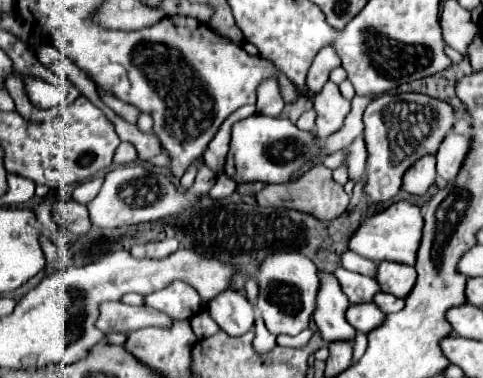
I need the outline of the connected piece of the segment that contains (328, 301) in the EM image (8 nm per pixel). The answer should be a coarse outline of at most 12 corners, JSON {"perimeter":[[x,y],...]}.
{"perimeter":[[318,271],[312,317],[326,343],[352,341],[350,305],[334,275]]}

